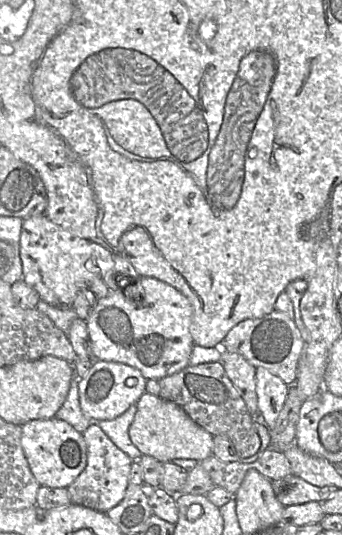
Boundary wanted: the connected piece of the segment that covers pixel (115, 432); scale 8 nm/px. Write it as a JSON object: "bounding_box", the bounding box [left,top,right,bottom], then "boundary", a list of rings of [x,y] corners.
{"bounding_box":[93,405,143,460],"boundary":[[[131,405],[124,413],[112,420],[93,421],[111,439],[111,441],[132,460],[138,460],[143,454],[132,443],[129,428],[134,420],[137,405]]]}

